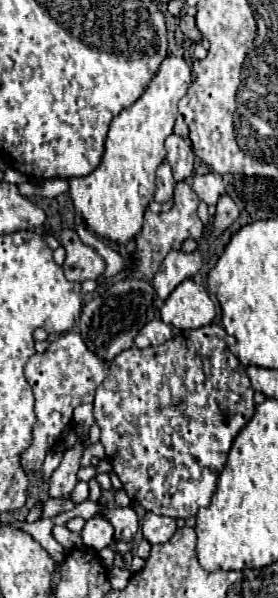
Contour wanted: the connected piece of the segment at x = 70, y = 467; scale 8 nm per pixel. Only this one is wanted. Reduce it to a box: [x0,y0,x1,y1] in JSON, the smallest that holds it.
[50,440,86,498]

